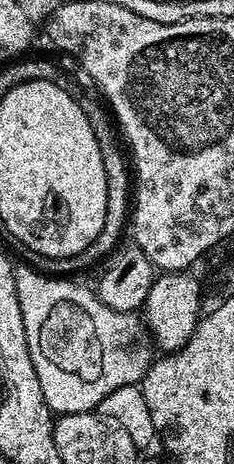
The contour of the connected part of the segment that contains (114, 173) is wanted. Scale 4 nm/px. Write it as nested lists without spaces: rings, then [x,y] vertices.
[[[103,143],[99,147],[101,163],[105,163],[105,183],[107,184],[105,227],[101,231],[101,235],[97,235],[97,239],[93,239],[93,243],[89,243],[89,247],[85,247],[85,251],[81,251],[72,257],[46,257],[45,255],[37,255],[37,251],[32,249],[23,249],[21,253],[23,255],[22,260],[30,265],[36,273],[44,275],[79,275],[75,273],[89,268],[90,265],[97,264],[99,260],[102,262],[120,244],[119,236],[125,233],[125,226],[129,221],[129,210],[133,205],[133,169],[129,164],[129,157],[124,146],[119,145]]]

